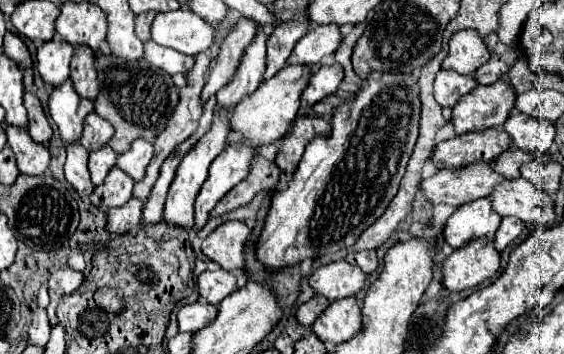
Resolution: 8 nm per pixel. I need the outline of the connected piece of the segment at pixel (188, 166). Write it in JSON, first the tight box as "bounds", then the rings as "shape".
{"bounds":[163,115,229,229],"shape":[[[215,115],[215,123],[211,127],[211,131],[199,141],[199,145],[195,145],[189,155],[185,155],[185,159],[179,165],[179,171],[175,175],[175,181],[169,187],[169,195],[167,195],[167,203],[165,203],[165,213],[163,213],[163,221],[171,227],[181,227],[181,229],[191,229],[195,225],[195,215],[193,215],[193,207],[195,207],[195,199],[203,187],[203,183],[207,181],[207,171],[209,165],[213,163],[213,159],[227,147],[227,135],[229,135],[229,127],[227,123],[223,123],[223,119],[219,119],[219,115]]]}

